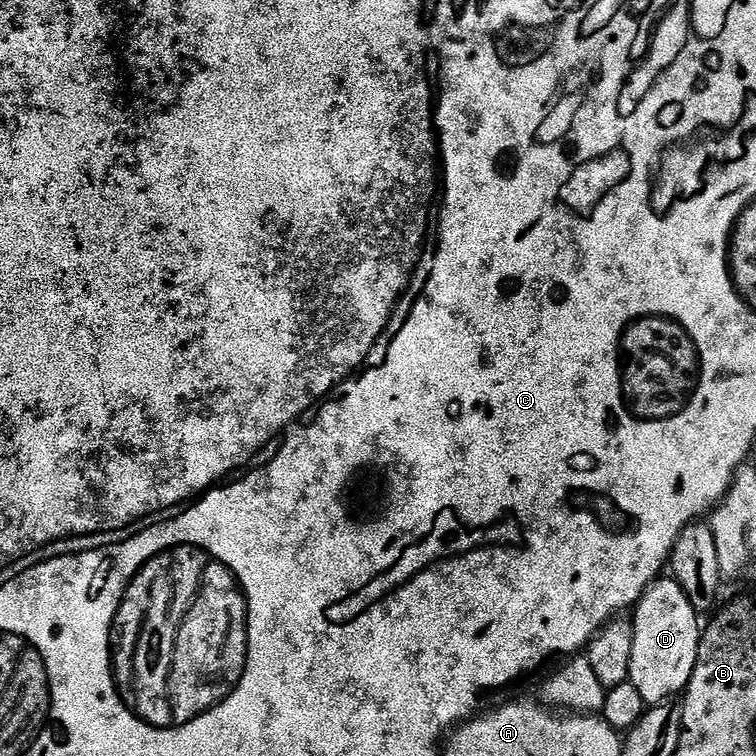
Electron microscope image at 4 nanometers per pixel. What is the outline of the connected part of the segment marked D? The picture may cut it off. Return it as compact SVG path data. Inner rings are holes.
M657 578L635 605L628 679L642 694L645 705L655 706L679 697L687 688L698 658L702 620L686 598L682 586L671 578ZM700 620L701 624L700 624ZM676 696L676 697L672 697Z

